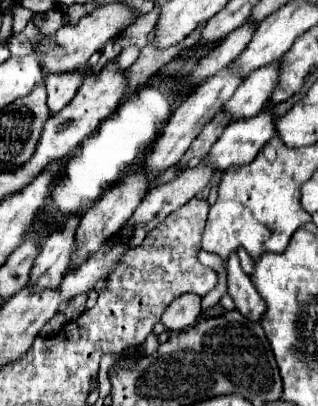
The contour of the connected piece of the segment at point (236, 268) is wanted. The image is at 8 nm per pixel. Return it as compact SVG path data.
M232 254L228 258L228 294L232 296L236 310L242 312L248 320L256 322L266 314L264 298L258 294L248 274L244 274L244 270L240 268L238 254Z

